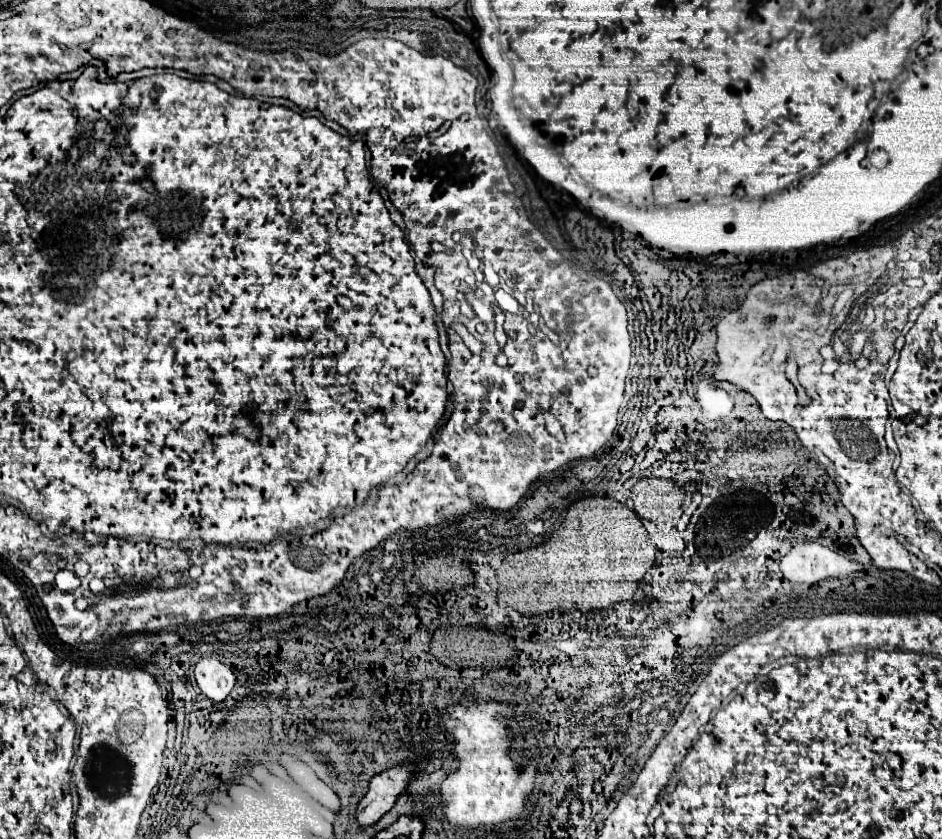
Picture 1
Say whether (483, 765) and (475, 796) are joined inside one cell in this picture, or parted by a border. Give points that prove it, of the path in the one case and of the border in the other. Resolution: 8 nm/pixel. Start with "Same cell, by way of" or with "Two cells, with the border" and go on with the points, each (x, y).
Same cell, by way of (481, 781)

